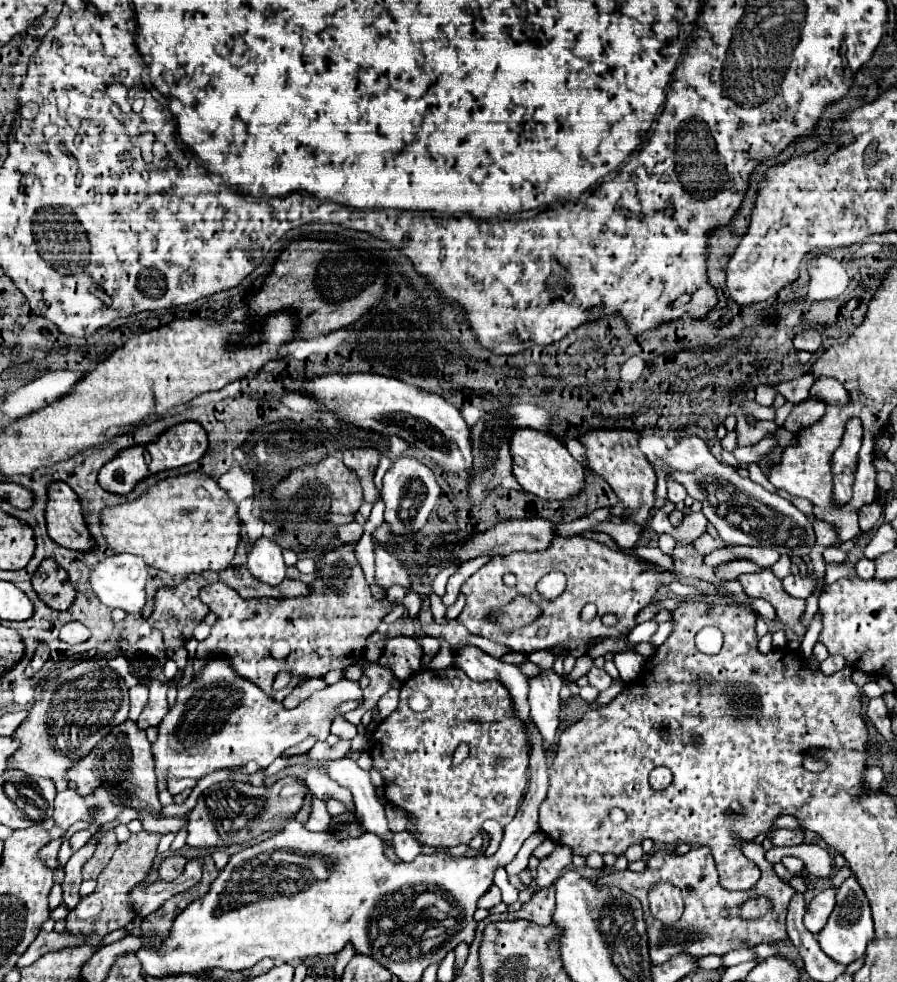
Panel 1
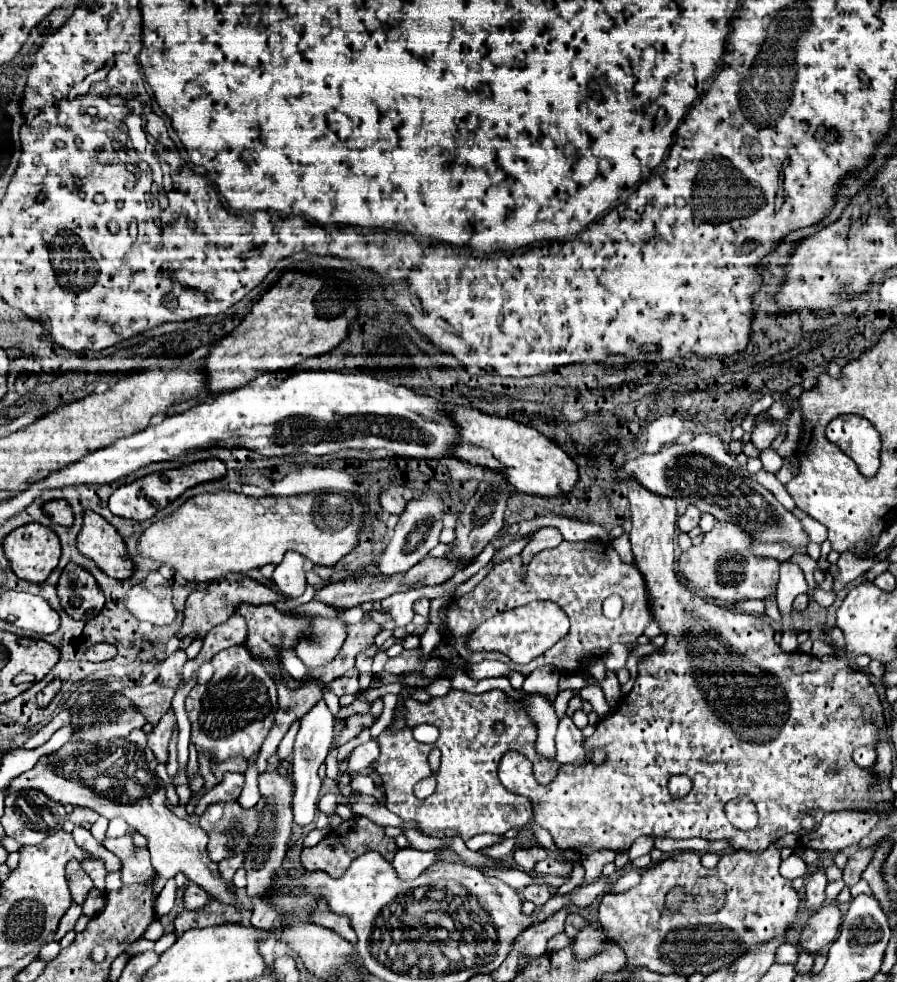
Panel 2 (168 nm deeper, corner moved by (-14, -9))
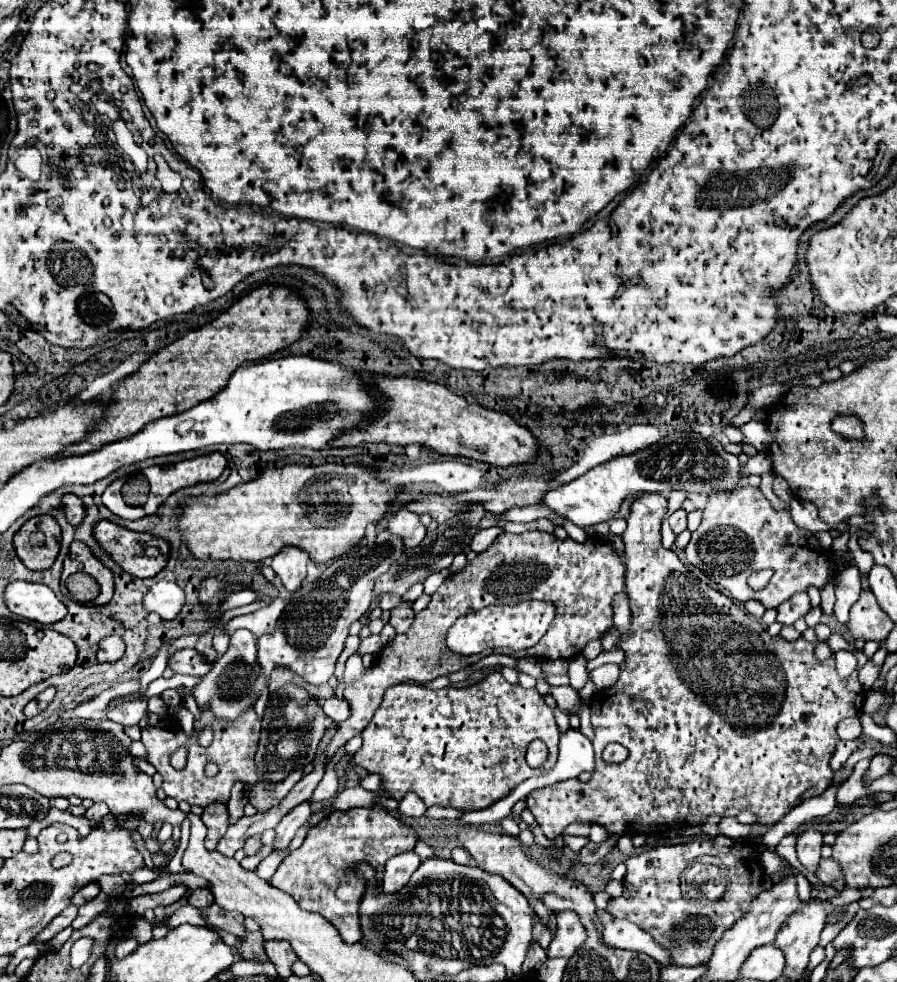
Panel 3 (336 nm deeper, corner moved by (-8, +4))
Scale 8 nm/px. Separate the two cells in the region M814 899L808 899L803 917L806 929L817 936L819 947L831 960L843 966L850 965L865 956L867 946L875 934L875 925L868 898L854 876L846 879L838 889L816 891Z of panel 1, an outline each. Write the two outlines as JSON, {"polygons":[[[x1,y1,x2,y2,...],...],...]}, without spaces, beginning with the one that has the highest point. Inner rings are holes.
{"polygons":[[[854,876,846,879,835,891,834,910,830,918,827,918,826,926,816,936,823,953,836,963,846,966,865,956,867,946,874,938,875,925,868,898]],[[835,888,816,891,814,899,808,899,806,914,803,917,806,929,817,935,826,926,827,918,830,918,835,907]]]}

